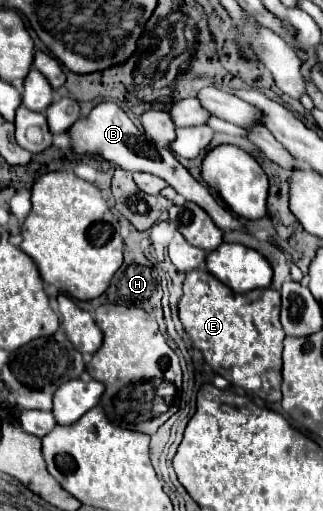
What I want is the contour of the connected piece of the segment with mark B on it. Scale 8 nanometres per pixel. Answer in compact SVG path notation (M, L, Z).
M101 102L97 104L87 118L79 118L69 130L71 136L71 150L75 154L97 154L125 170L131 172L147 172L147 174L155 174L159 178L163 178L171 188L175 188L183 198L187 198L189 202L195 202L197 206L201 206L211 220L223 230L223 232L231 232L231 230L245 230L245 226L227 210L223 208L213 196L211 192L199 184L187 170L185 166L173 156L173 152L165 146L165 144L155 144L153 140L149 140L143 132L137 130L137 126L129 120L129 116L113 102Z

